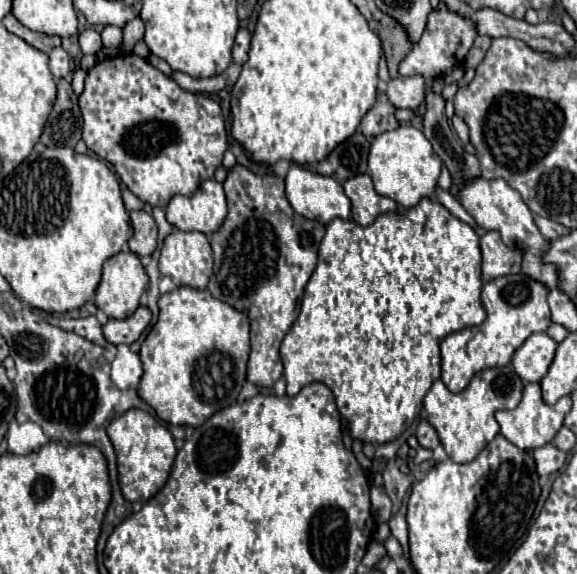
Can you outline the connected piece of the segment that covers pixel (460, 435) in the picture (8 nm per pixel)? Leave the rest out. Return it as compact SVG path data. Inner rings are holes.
M512 365L494 367L482 371L480 377L474 377L462 393L448 391L440 379L434 381L424 397L424 409L428 411L428 423L436 429L448 457L456 463L468 463L496 437L500 427L494 413L498 409L514 409L522 399L522 391L522 379L514 373Z

